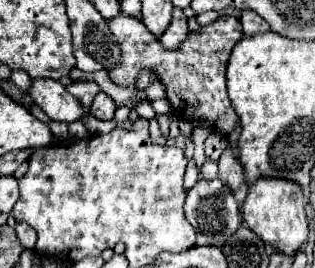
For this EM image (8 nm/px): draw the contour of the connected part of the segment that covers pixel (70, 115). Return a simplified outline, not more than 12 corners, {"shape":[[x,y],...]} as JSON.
{"shape":[[32,78],[28,94],[52,120],[84,114],[58,80]]}

